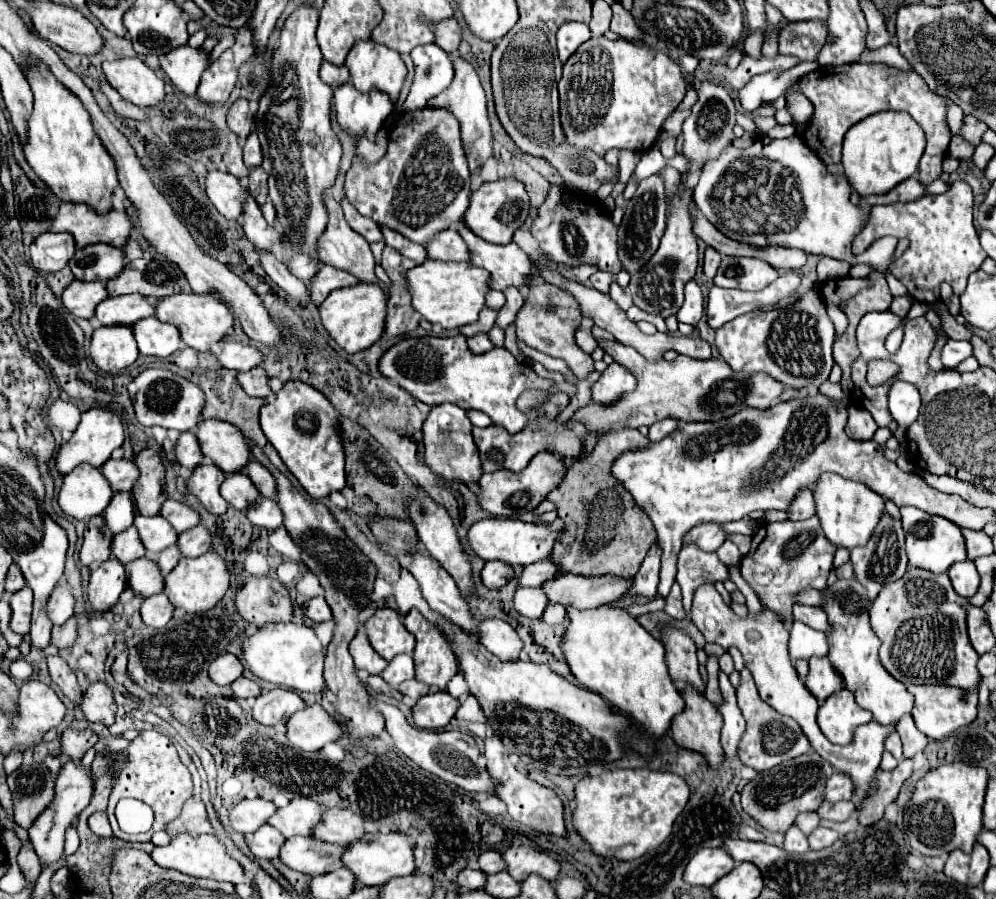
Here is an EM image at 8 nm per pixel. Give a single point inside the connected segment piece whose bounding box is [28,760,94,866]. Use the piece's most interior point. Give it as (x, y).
(74, 786)

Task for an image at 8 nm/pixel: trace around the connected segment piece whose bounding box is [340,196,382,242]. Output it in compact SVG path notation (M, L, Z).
M342 198L342 208L344 208L344 216L346 222L352 226L352 230L356 230L358 234L362 234L368 242L380 242L382 240L382 232L378 228L376 222L372 222L372 218L364 218L362 214L356 212L356 208L348 202L348 198Z

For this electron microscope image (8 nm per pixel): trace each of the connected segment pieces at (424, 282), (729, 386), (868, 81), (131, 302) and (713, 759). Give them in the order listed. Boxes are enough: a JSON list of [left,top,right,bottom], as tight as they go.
[[406,260,490,328],[572,340,786,456],[798,63,952,186],[96,294,156,326],[670,686,724,768]]

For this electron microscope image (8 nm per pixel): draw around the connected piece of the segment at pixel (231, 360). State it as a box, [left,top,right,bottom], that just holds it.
[218,342,264,372]

